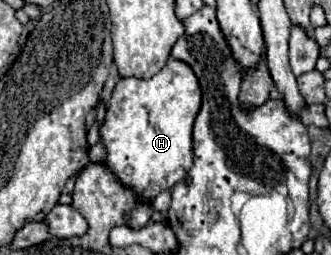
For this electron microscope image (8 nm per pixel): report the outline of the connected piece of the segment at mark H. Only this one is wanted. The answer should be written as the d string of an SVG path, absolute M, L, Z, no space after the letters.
M169 58L167 64L161 68L159 74L155 74L149 80L143 78L121 78L111 94L109 108L105 122L99 130L99 138L105 144L107 156L103 164L119 178L119 182L127 188L131 188L137 194L137 200L141 204L151 204L155 196L163 190L173 190L177 182L181 182L187 172L193 166L193 140L191 140L191 128L195 122L195 116L201 106L201 90L195 74L191 74L191 68L185 62L179 62L175 58Z

